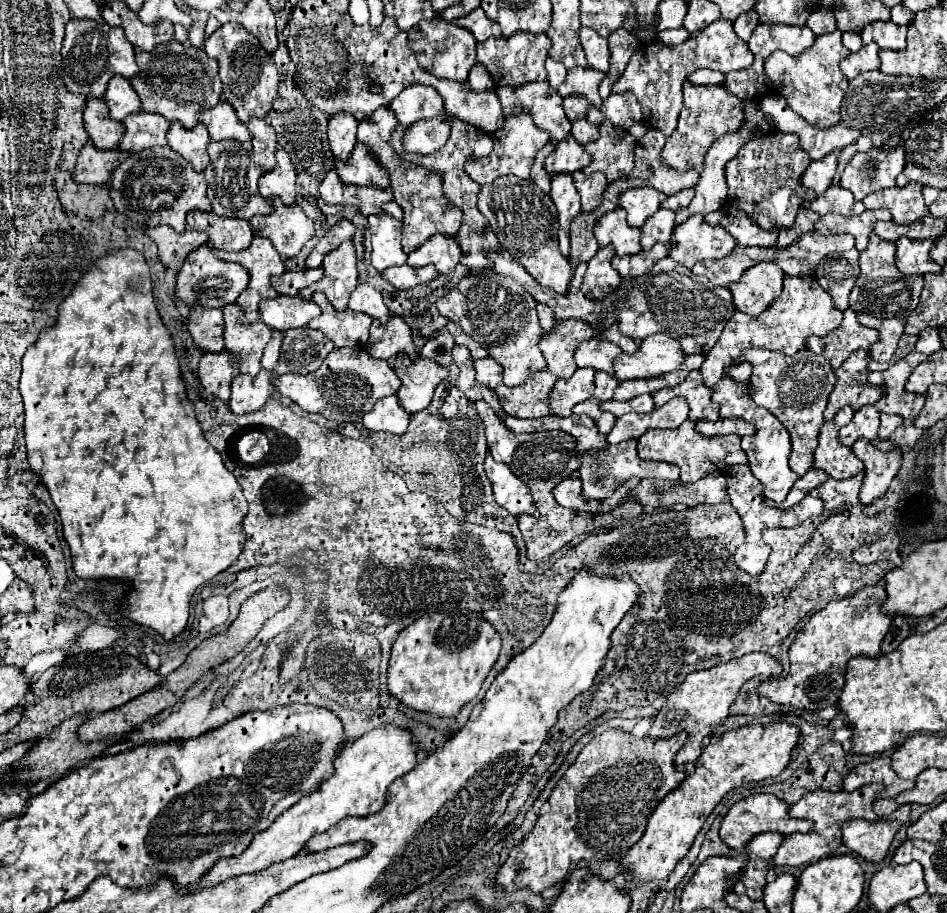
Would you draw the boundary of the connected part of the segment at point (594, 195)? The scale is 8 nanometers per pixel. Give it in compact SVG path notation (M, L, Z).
M582 170L572 174L574 186L578 188L578 194L582 196L582 210L592 212L602 202L602 192L606 188L606 176L602 172L594 172L586 176Z

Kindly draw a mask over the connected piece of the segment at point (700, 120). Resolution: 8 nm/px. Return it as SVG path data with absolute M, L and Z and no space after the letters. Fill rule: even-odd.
M688 80L682 86L684 92L684 108L678 118L678 128L668 138L662 158L668 166L672 166L678 172L702 172L704 168L704 156L708 148L714 144L716 138L738 132L744 126L744 104L738 96L732 96L724 86L694 86Z

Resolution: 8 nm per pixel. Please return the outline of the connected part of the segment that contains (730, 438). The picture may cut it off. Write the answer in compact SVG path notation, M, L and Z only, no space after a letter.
M686 420L680 428L666 428L666 430L648 430L638 440L638 454L642 460L656 460L656 462L670 462L680 468L682 482L696 482L706 474L726 472L732 464L744 464L746 456L740 446L740 436L726 434L726 436L700 436L696 432L696 422Z

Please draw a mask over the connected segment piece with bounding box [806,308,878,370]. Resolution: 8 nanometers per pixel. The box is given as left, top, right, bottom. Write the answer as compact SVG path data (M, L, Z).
M848 308L844 312L844 320L838 330L834 330L826 338L810 336L806 340L806 348L824 356L830 362L830 366L836 370L852 352L856 352L858 348L868 350L868 346L874 344L876 340L878 340L878 332L874 328L860 326L854 310Z

